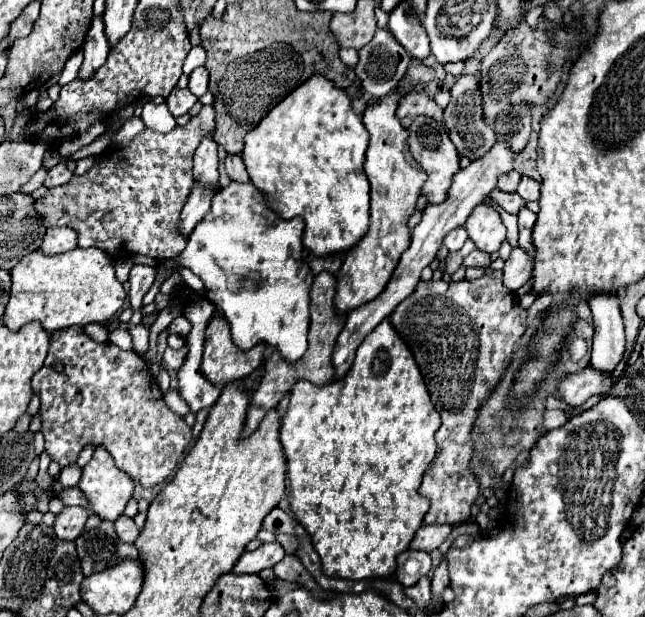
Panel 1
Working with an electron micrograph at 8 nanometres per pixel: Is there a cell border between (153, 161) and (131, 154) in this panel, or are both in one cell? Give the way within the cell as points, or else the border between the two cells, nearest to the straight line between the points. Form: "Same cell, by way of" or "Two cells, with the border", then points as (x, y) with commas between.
Same cell, by way of (139, 161)

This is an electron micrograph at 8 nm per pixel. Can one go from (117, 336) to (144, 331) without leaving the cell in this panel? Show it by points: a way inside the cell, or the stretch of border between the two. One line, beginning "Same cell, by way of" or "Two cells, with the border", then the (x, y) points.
Two cells, with the border (129, 331), (130, 335), (132, 335), (132, 341), (134, 344), (135, 352)

